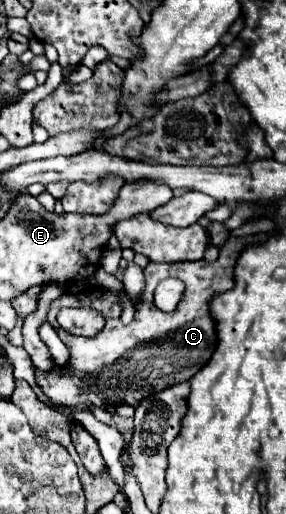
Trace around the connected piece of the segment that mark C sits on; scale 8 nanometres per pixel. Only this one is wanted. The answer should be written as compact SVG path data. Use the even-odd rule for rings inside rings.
M268 234L228 240L222 246L222 250L226 252L224 268L206 260L182 264L150 262L144 268L146 288L142 292L142 300L136 306L132 324L128 326L120 322L118 296L106 288L88 288L80 294L62 294L60 300L52 302L48 322L58 332L60 340L70 348L70 360L64 366L54 366L48 372L34 368L36 384L50 398L52 406L70 412L92 412L94 408L106 408L108 404L112 408L116 408L118 404L138 406L144 398L158 394L160 390L166 390L174 384L190 380L204 366L204 362L208 362L212 350L216 348L216 330L208 314L210 296L232 288L232 264L236 262L236 252L240 252L250 242L260 242L264 238L268 238ZM164 278L178 278L186 284L186 292L174 312L162 312L154 306L154 288ZM84 302L86 306L98 310L106 320L106 326L92 338L70 336L56 322L56 314L60 308L84 306Z

